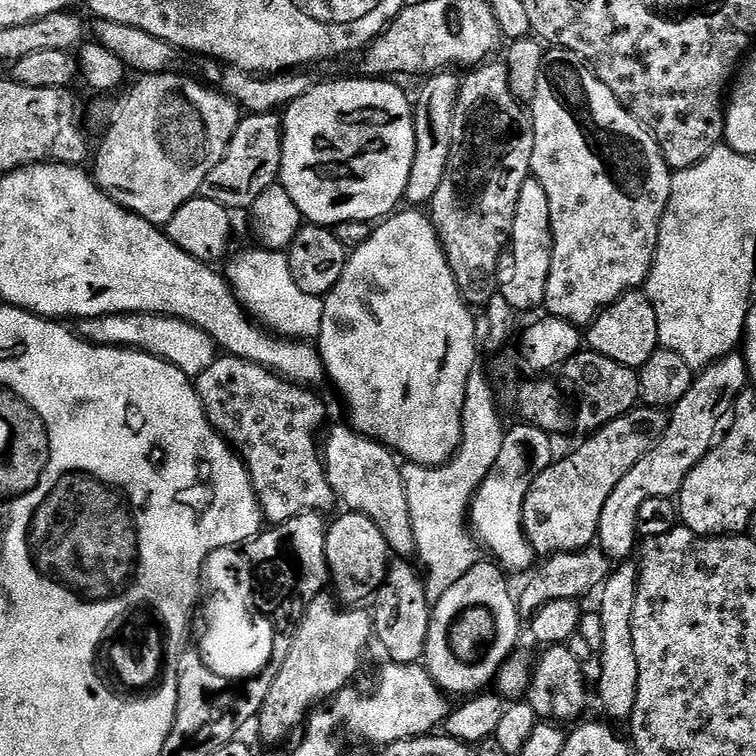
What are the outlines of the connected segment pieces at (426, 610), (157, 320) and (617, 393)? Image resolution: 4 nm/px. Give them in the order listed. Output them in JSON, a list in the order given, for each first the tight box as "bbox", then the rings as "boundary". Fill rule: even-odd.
[{"bbox":[371,558,433,664],"boundary":[[[396,558],[388,565],[388,577],[384,579],[384,584],[376,591],[374,605],[376,609],[371,609],[372,626],[375,639],[380,640],[384,647],[387,659],[394,664],[419,664],[423,661],[426,650],[426,638],[430,634],[430,622],[432,621],[433,605],[429,604],[424,589],[425,577],[419,571],[417,573],[411,568],[409,561],[404,558]]]},{"bbox":[78,314,218,378],"boundary":[[[114,314],[99,316],[93,320],[81,320],[78,324],[78,335],[81,340],[92,344],[105,344],[108,348],[134,348],[138,352],[148,352],[162,358],[189,378],[195,378],[216,361],[218,349],[216,341],[205,334],[197,324],[187,324],[185,320],[175,320],[173,316],[159,314]]]},{"bbox":[559,350,641,434],"boundary":[[[581,350],[559,369],[560,388],[568,399],[568,412],[576,416],[576,428],[580,434],[597,432],[602,426],[622,418],[631,408],[641,403],[640,373],[635,368],[627,368],[602,354],[591,350]]]}]

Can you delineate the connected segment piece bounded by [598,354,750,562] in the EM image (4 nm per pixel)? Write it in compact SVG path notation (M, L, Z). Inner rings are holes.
M740 354L715 360L693 379L682 402L671 409L668 424L656 445L636 463L626 478L622 478L622 482L618 482L618 486L614 486L614 494L610 494L610 498L606 498L606 506L602 506L602 518L598 522L598 547L608 555L609 561L627 561L631 557L628 555L637 551L641 539L638 534L638 510L642 510L642 502L663 496L672 498L679 493L682 482L686 482L686 474L690 474L690 470L694 470L694 466L702 462L702 458L706 458L708 451L717 443L721 431L720 419L723 416L725 419L726 413L749 384L748 364Z

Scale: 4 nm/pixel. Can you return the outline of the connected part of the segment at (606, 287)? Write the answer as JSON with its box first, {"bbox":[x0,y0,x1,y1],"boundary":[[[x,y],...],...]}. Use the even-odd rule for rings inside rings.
{"bbox":[530,58,673,326],"boundary":[[[564,58],[568,60],[552,60],[549,59],[544,65],[542,74],[538,74],[538,90],[534,90],[534,98],[530,102],[530,119],[532,122],[532,137],[534,138],[534,146],[532,147],[532,166],[530,169],[531,175],[542,186],[542,190],[546,190],[546,198],[550,198],[550,226],[552,227],[552,237],[554,238],[554,250],[552,251],[552,261],[550,262],[550,278],[546,282],[546,298],[544,299],[543,307],[546,309],[547,315],[557,316],[566,322],[577,326],[587,326],[608,308],[618,298],[622,298],[627,292],[634,292],[643,289],[648,282],[648,275],[652,269],[652,263],[656,257],[656,247],[658,246],[658,234],[660,233],[660,223],[664,217],[666,206],[670,202],[670,194],[672,193],[672,174],[673,169],[668,167],[666,158],[662,154],[662,150],[658,146],[658,142],[652,137],[652,133],[646,131],[638,121],[622,106],[622,102],[618,102],[618,98],[610,90],[610,86],[606,86],[596,77],[595,72],[583,63],[577,62],[572,58]]]}

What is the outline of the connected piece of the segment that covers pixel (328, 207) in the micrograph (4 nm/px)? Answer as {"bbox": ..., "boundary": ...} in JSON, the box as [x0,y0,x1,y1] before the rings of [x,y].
{"bbox":[279,78,414,226],"boundary":[[[355,78],[356,80],[332,80],[329,84],[317,83],[308,89],[302,98],[298,98],[282,112],[282,162],[280,163],[279,187],[294,198],[294,206],[298,206],[301,217],[312,226],[335,226],[351,220],[367,220],[380,222],[393,215],[401,207],[404,191],[410,182],[410,166],[414,166],[414,111],[413,101],[402,89],[388,78]]]}

